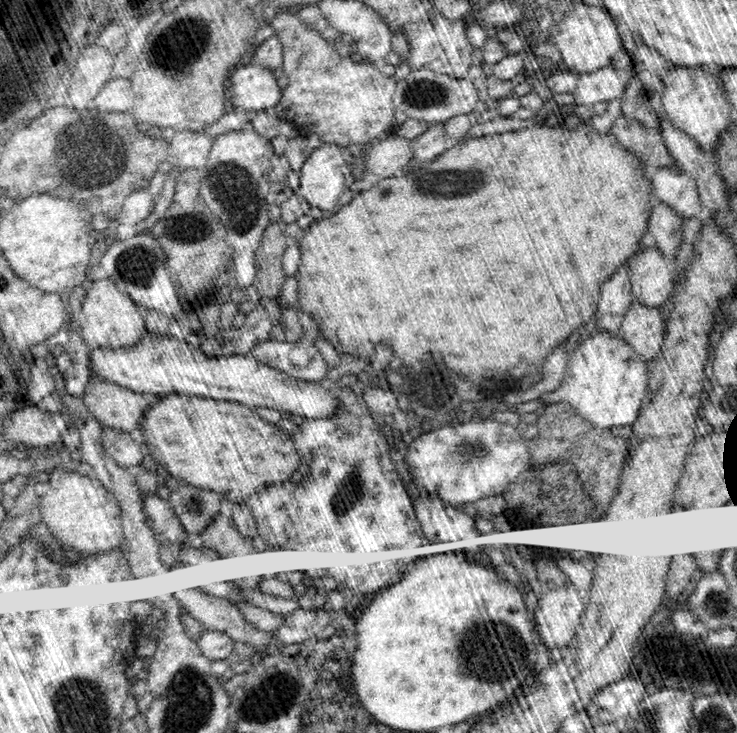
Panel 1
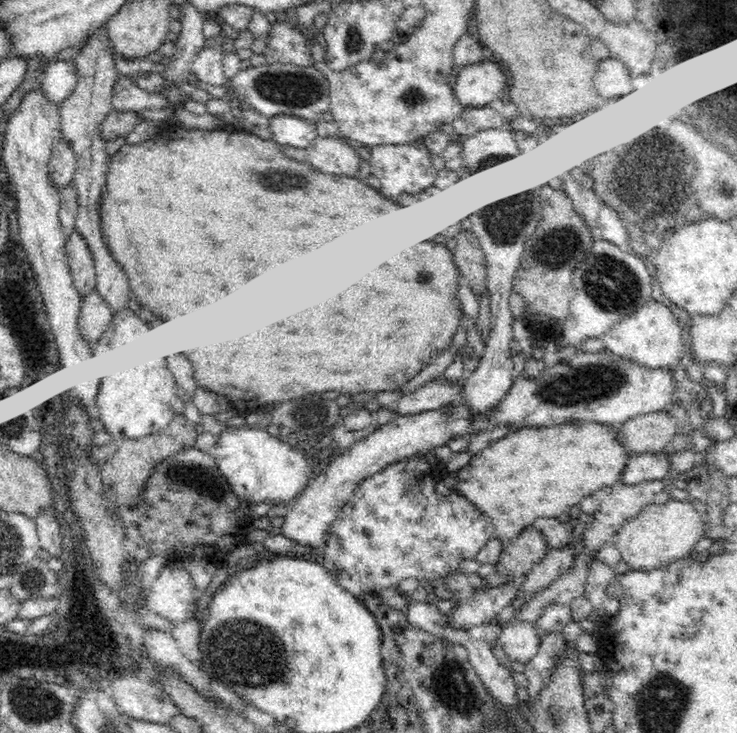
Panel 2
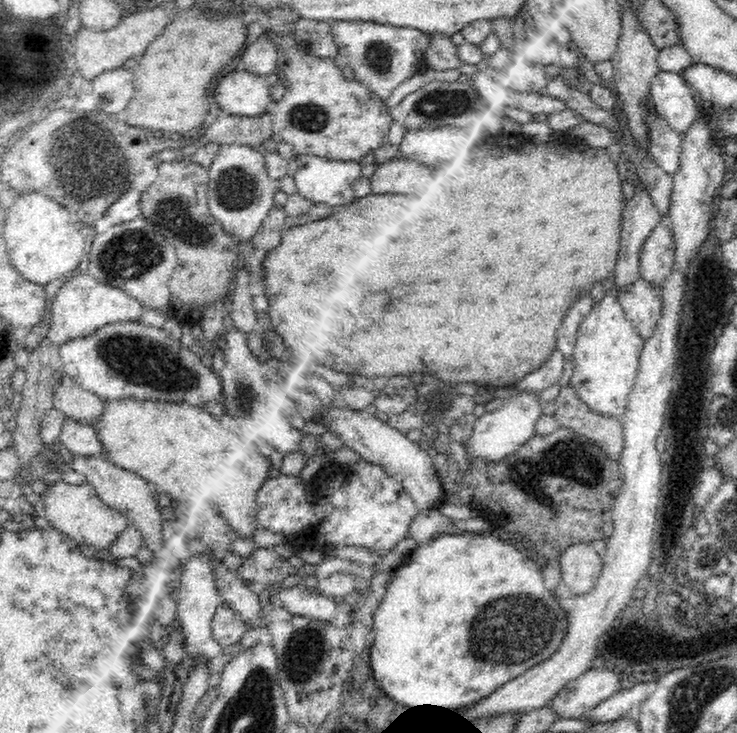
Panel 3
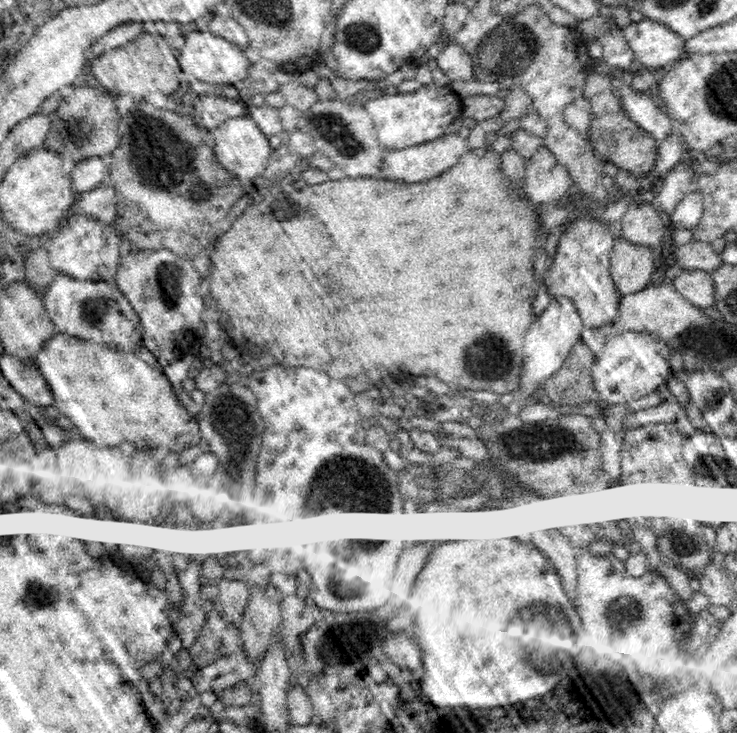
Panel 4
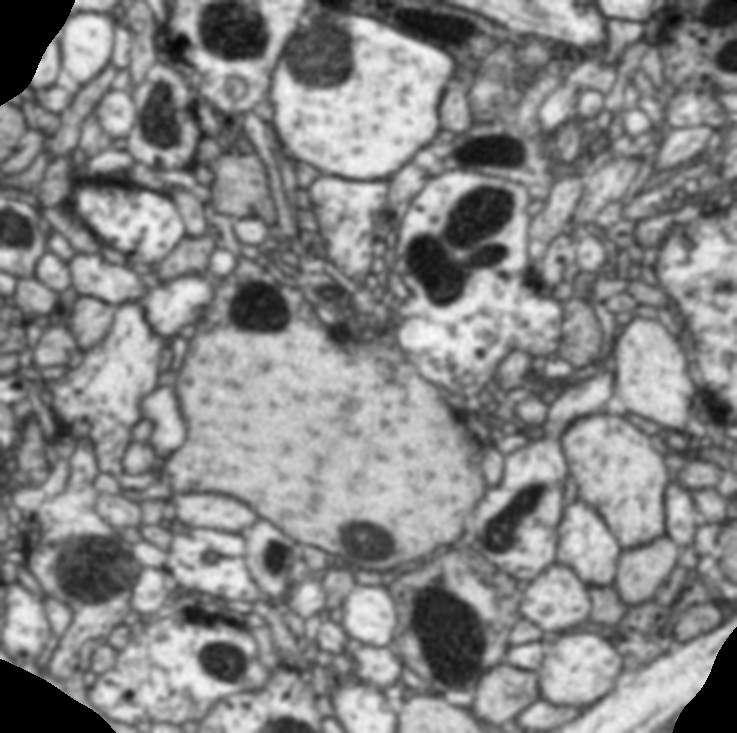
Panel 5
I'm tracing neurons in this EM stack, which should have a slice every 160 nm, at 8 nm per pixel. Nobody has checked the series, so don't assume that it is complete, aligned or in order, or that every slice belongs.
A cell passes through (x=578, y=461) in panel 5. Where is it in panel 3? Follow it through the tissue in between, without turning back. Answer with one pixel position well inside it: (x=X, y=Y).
(x=183, y=450)

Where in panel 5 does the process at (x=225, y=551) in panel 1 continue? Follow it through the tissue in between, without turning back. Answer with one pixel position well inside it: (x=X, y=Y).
(x=581, y=340)

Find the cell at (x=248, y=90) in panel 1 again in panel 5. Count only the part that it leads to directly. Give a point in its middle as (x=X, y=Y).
(x=363, y=711)

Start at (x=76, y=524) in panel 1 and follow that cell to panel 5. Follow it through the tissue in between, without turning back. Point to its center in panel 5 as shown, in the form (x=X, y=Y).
(x=652, y=377)

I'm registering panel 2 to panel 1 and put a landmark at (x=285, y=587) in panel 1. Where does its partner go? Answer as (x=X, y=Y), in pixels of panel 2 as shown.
(x=457, y=592)

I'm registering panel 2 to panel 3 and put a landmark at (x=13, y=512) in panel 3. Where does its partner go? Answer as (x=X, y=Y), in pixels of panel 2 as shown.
(x=729, y=526)

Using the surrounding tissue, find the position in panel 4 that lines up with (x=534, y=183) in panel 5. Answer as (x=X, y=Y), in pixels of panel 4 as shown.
(x=317, y=622)

